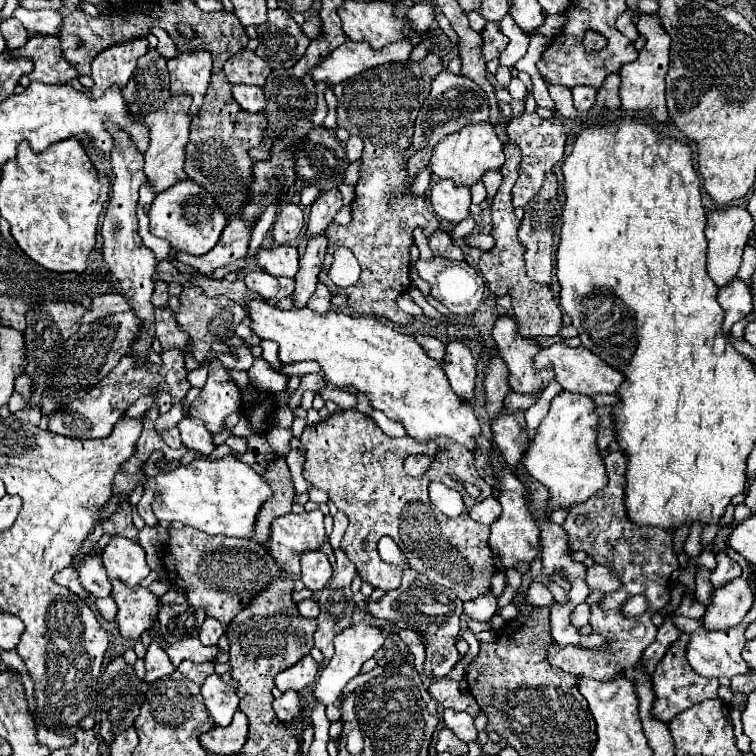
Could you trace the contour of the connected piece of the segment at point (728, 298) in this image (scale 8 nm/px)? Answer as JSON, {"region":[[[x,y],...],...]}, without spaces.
{"region":[[[736,277],[736,279],[732,279],[730,285],[726,285],[718,291],[718,303],[726,313],[722,329],[724,329],[724,333],[728,333],[736,321],[744,319],[752,311],[750,287],[740,277]]]}

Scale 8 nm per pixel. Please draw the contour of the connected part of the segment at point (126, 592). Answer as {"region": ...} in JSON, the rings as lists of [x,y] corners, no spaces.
{"region":[[[112,581],[112,597],[118,605],[120,633],[128,639],[138,639],[150,629],[152,619],[158,615],[158,597],[144,587],[128,587],[122,581]]]}

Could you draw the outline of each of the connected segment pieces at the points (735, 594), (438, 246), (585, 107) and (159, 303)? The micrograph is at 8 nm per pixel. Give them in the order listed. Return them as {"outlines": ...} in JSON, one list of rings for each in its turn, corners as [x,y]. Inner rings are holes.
{"outlines":[[[[736,577],[730,583],[714,589],[710,605],[702,617],[704,629],[718,631],[740,625],[744,615],[750,611],[752,601],[754,593],[742,577]]],[[[438,229],[434,233],[428,235],[428,245],[432,249],[434,255],[446,257],[446,259],[464,259],[462,251],[454,245],[454,241],[450,239],[450,235],[444,229]]],[[[578,85],[578,87],[572,87],[572,95],[574,95],[574,107],[580,111],[580,113],[588,113],[594,103],[596,103],[596,89],[594,87],[586,87],[586,85]]],[[[156,281],[152,303],[154,303],[154,307],[168,307],[168,283]]]]}

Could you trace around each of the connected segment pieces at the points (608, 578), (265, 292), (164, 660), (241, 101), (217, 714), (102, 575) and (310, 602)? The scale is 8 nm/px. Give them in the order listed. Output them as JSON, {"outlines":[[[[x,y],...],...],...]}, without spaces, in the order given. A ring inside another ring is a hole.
{"outlines":[[[[592,565],[588,567],[588,575],[586,575],[586,581],[592,589],[598,589],[602,593],[612,593],[620,587],[620,579],[616,579],[616,575],[606,569],[606,567],[600,567],[600,565]]],[[[260,269],[248,273],[248,275],[244,277],[244,281],[246,281],[246,287],[248,287],[250,291],[260,293],[260,295],[262,295],[264,299],[268,299],[268,301],[274,301],[274,299],[276,299],[276,293],[278,293],[278,289],[280,289],[278,279],[272,277],[272,275],[268,275],[268,273],[264,273],[264,271],[260,271]]],[[[152,641],[150,647],[148,647],[148,653],[144,657],[146,661],[146,683],[154,683],[156,679],[160,677],[166,677],[166,675],[172,675],[174,673],[174,665],[168,657],[168,653],[160,647],[158,641]]],[[[234,85],[232,95],[244,111],[262,111],[264,109],[264,93],[256,85]]],[[[216,673],[206,677],[204,685],[202,685],[202,697],[204,697],[204,705],[210,711],[210,715],[214,717],[216,725],[230,725],[234,711],[238,709],[238,695],[232,687],[228,687]]],[[[92,549],[80,559],[76,571],[78,571],[78,581],[84,585],[88,593],[94,597],[108,597],[110,595],[110,581],[106,577],[106,571],[102,569],[102,563],[98,559],[100,555],[92,553]]],[[[306,599],[306,601],[300,601],[298,603],[298,611],[302,617],[318,617],[318,605],[314,599]]]]}

